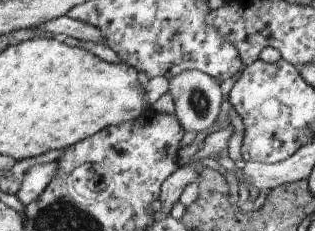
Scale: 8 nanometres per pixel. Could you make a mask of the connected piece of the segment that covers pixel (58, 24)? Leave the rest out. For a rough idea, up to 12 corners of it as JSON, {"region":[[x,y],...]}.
{"region":[[62,16],[42,23],[46,36],[64,33],[100,44],[97,27]]}

